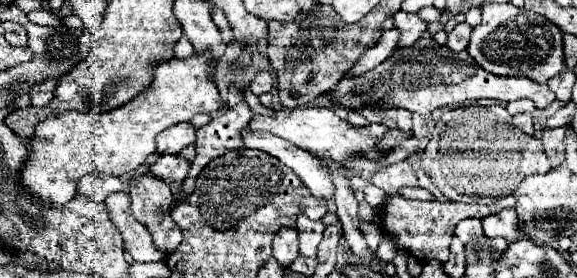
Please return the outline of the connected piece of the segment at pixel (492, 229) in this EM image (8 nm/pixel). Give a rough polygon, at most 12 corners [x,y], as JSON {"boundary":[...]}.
{"boundary":[[514,208],[482,220],[488,238],[512,244],[524,236]]}

